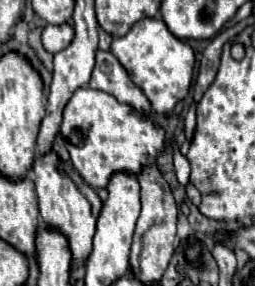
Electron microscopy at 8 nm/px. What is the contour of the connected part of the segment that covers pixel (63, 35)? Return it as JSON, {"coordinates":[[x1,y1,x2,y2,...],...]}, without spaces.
{"coordinates":[[63,23,63,25,47,25,43,29,43,47,49,53,57,53,65,49,73,41,73,27]]}

